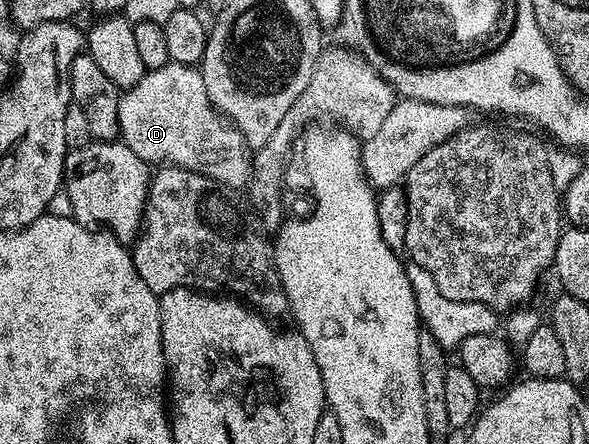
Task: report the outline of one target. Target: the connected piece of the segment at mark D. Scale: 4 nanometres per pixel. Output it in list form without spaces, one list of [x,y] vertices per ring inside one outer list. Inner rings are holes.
[[[169,62],[167,66],[147,71],[138,84],[121,93],[118,124],[119,141],[127,144],[134,156],[153,167],[176,166],[179,170],[189,170],[238,191],[243,191],[252,178],[253,151],[235,124],[219,114],[214,104],[210,104],[210,96],[206,96],[206,84],[202,84],[202,76],[195,66]]]

